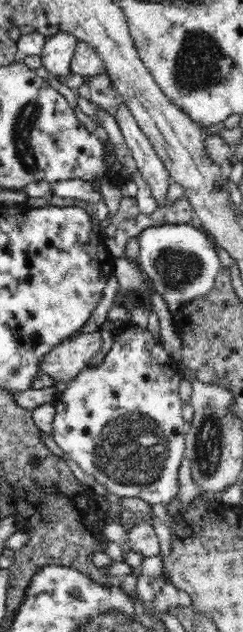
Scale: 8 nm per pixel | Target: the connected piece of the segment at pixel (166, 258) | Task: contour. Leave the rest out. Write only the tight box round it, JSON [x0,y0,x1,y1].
[137,223,222,314]

